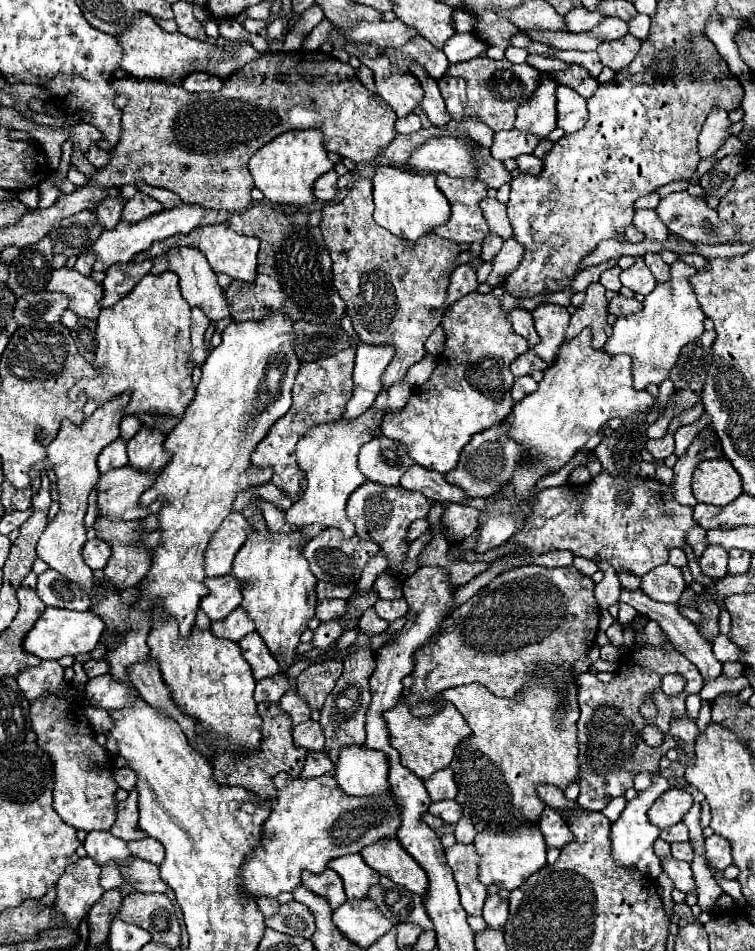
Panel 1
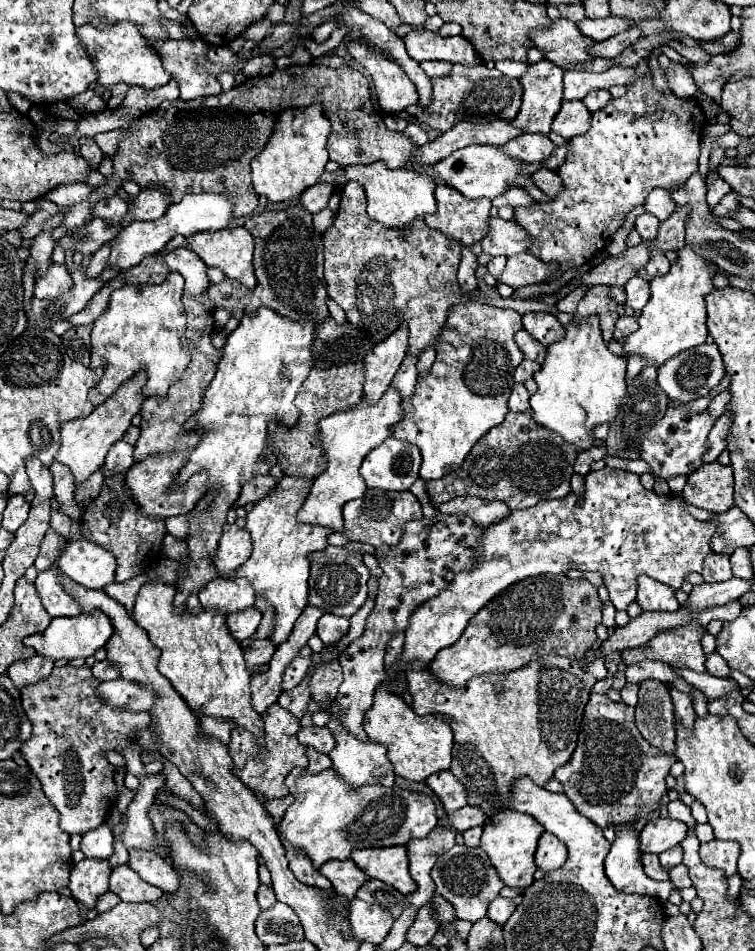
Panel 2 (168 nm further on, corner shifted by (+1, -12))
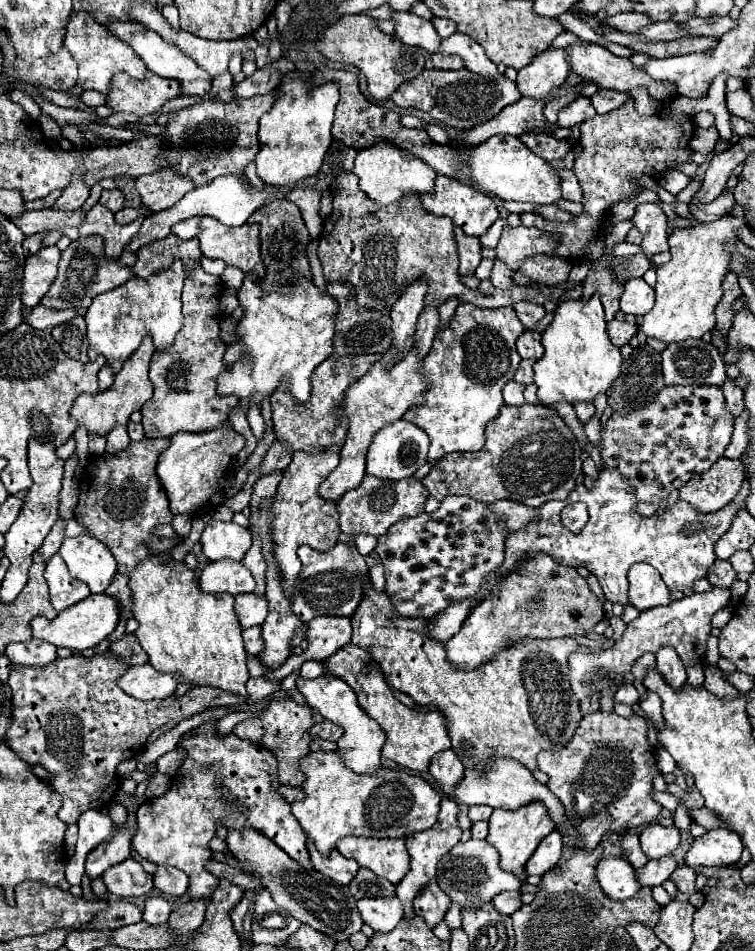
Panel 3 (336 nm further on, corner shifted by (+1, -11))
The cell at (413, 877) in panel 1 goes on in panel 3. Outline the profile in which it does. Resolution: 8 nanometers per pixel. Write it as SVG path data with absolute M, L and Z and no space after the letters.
M343 837L337 841L337 851L343 857L355 859L361 867L397 885L409 873L409 853L405 839L373 839L373 837Z

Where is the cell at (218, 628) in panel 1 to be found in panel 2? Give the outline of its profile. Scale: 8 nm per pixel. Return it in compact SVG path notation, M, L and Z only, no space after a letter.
M253 606L253 608L247 608L243 612L237 612L237 614L229 614L227 616L227 626L229 626L229 632L231 636L237 640L237 642L243 642L247 638L251 638L257 630L261 622L261 612Z

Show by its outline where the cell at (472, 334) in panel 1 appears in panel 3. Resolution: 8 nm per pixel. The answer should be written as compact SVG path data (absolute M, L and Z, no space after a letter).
M461 303L451 321L433 339L429 355L423 359L423 373L429 381L425 403L409 409L403 419L419 425L431 439L429 463L455 451L479 451L485 443L485 425L497 417L503 405L501 389L513 379L521 361L515 351L517 337L525 331L513 307L485 309Z

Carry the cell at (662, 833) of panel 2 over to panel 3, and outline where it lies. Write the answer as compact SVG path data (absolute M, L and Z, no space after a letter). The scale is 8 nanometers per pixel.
M651 823L643 829L639 839L641 839L643 853L649 859L657 859L657 857L665 857L665 855L673 853L679 847L681 833L675 825L673 827L663 827L659 823Z

